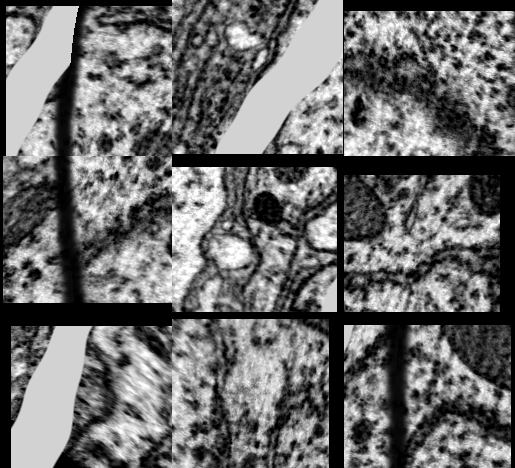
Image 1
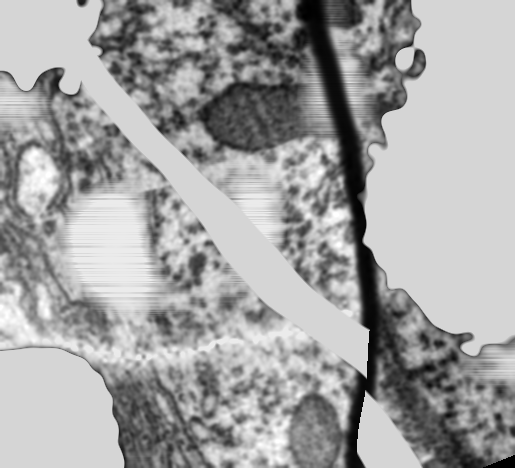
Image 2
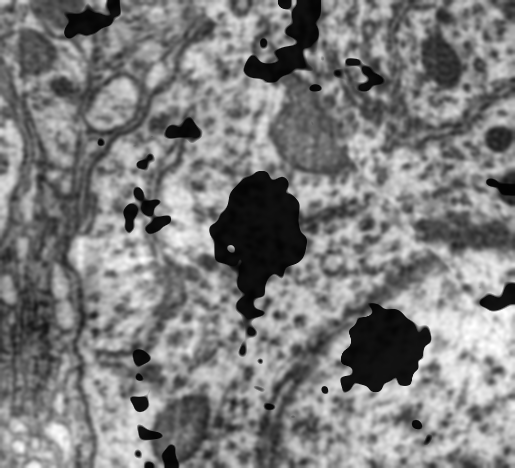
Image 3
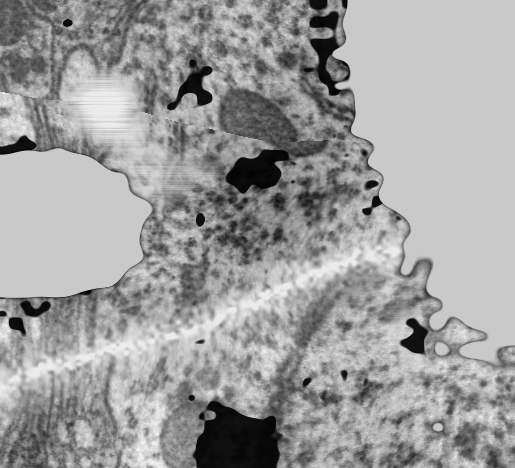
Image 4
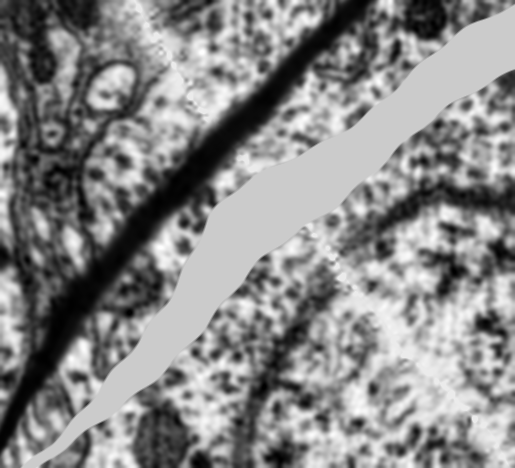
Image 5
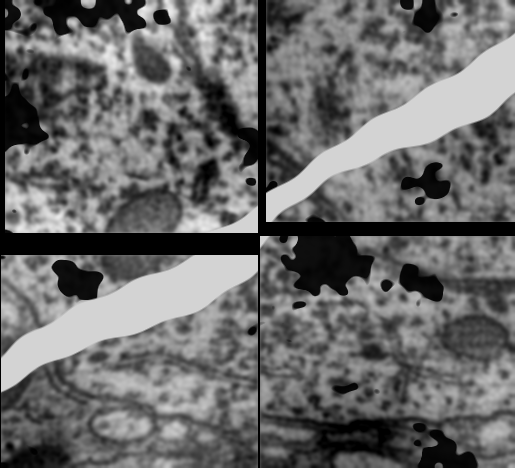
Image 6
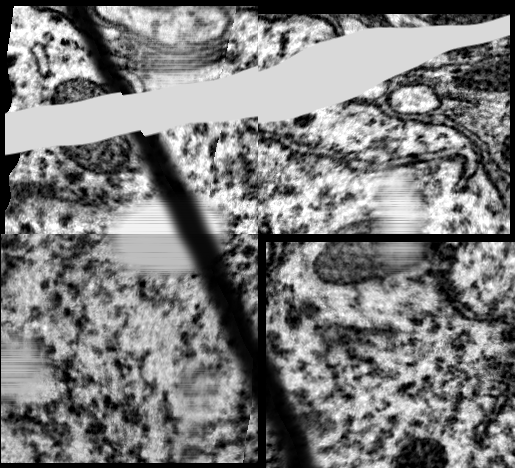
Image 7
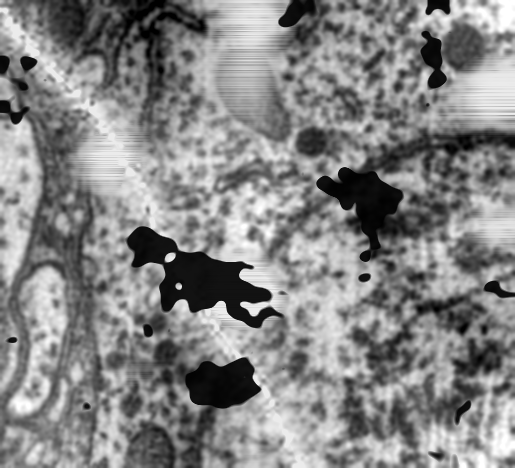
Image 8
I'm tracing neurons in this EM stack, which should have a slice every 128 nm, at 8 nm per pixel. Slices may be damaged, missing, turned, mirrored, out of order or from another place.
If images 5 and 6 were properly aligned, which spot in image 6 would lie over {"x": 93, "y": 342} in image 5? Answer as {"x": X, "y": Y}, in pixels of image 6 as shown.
{"x": 430, "y": 379}

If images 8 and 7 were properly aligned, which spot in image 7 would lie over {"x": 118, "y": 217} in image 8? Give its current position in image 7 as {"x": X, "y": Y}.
{"x": 269, "y": 53}

